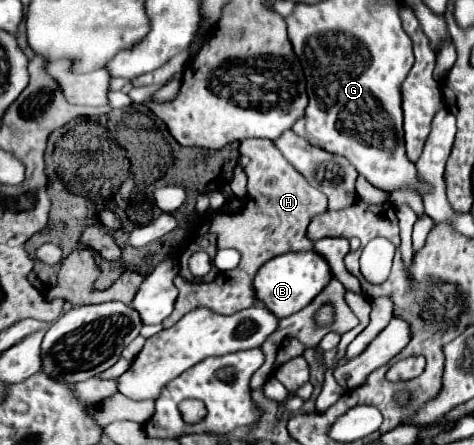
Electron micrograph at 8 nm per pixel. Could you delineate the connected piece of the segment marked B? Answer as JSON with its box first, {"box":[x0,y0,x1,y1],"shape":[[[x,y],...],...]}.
{"box":[252,250,332,318],"shape":[[[314,250],[310,252],[290,252],[290,254],[280,254],[274,260],[268,260],[254,276],[252,288],[254,296],[258,302],[262,302],[274,316],[286,318],[298,310],[302,310],[306,304],[314,300],[316,294],[322,292],[322,288],[332,280],[330,270],[326,260],[316,254]]]}

